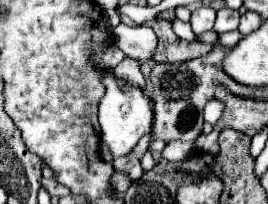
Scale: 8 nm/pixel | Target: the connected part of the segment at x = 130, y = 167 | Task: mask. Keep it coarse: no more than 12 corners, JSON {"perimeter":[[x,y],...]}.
{"perimeter":[[151,134],[139,140],[127,158],[113,160],[115,170],[131,180],[143,176],[141,156],[147,152]]}

